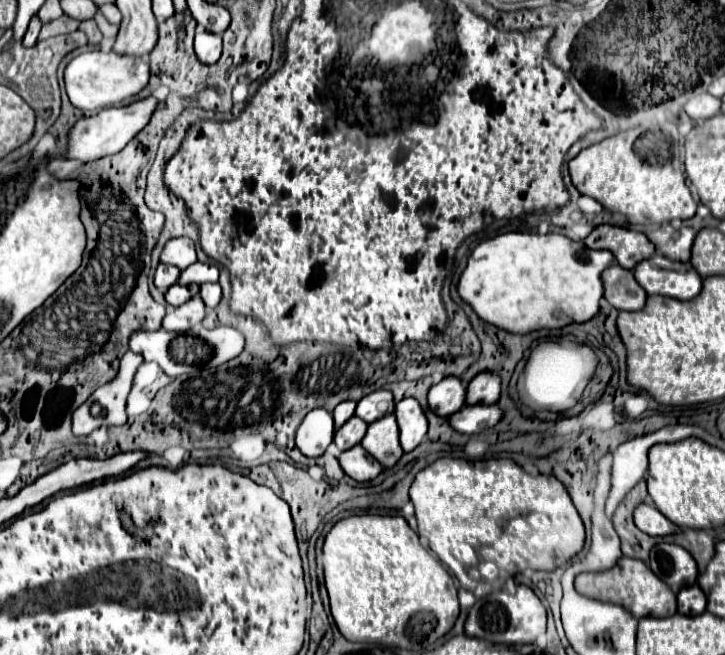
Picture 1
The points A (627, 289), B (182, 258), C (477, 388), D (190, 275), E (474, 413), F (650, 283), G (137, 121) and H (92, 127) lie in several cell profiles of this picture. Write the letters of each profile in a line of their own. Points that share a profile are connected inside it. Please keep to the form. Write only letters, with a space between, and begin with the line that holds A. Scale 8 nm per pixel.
A
B
C
D
E
F
G H

